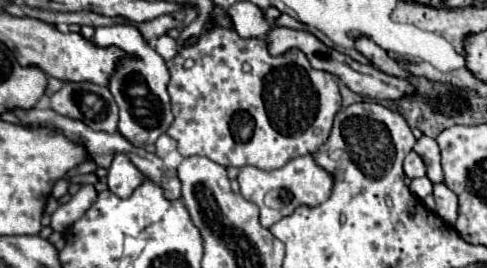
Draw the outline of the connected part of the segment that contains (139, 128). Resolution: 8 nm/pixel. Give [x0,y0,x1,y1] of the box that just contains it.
[93,24,173,146]

